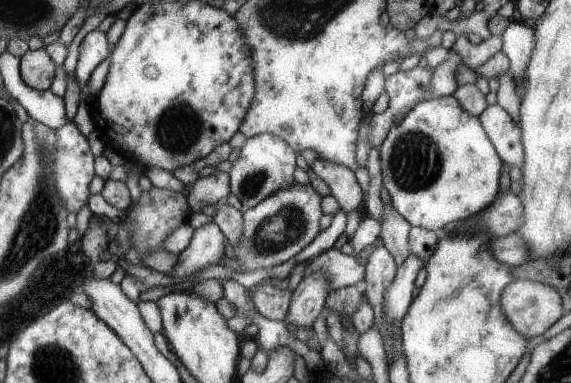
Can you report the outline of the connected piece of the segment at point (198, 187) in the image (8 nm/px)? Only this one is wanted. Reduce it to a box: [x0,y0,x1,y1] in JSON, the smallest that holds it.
[185,171,231,214]

